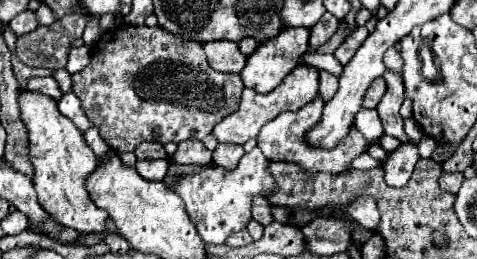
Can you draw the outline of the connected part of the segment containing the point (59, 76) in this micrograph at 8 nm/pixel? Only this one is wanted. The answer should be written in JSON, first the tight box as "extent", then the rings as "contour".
{"extent":[54,70,72,94],"contour":[[[56,70],[56,72],[54,72],[54,78],[56,78],[56,82],[58,82],[58,86],[60,86],[60,90],[62,90],[64,94],[72,92],[72,78],[70,78],[68,70]]]}

